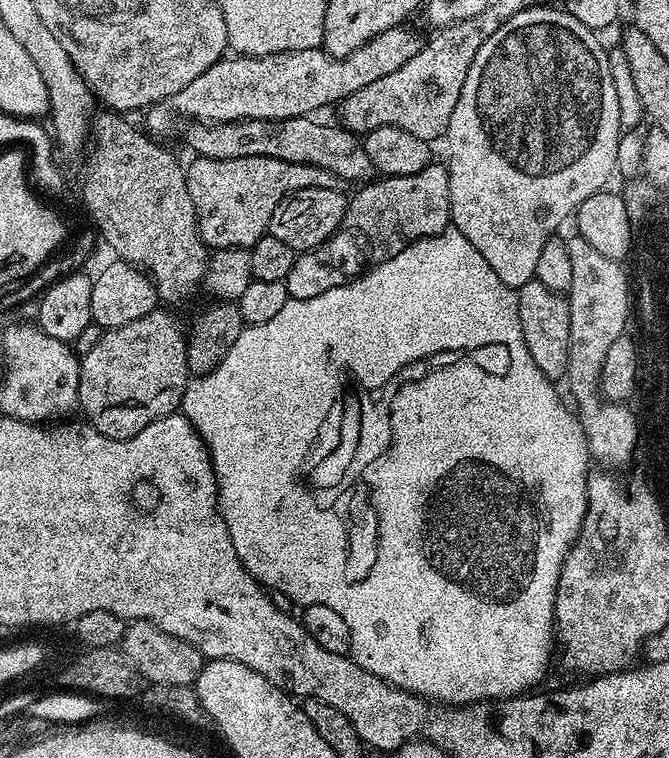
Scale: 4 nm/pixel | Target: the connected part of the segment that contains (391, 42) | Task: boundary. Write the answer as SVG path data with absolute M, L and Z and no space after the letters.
M409 26L391 28L382 34L378 34L373 40L368 40L360 48L355 48L349 56L333 58L323 47L311 48L310 50L286 50L278 54L266 54L265 56L242 56L239 54L229 55L218 61L210 70L205 70L194 78L187 86L182 86L178 94L174 94L170 103L161 102L153 104L151 108L143 113L144 120L148 123L147 131L168 132L172 128L172 108L180 116L189 116L192 122L203 122L205 124L221 124L222 122L234 122L235 120L285 120L295 116L307 116L316 114L319 108L327 104L339 105L354 90L362 90L362 86L370 86L370 82L378 82L378 78L386 78L386 74L394 74L398 66L406 66L418 50L422 50L426 40L419 36Z

